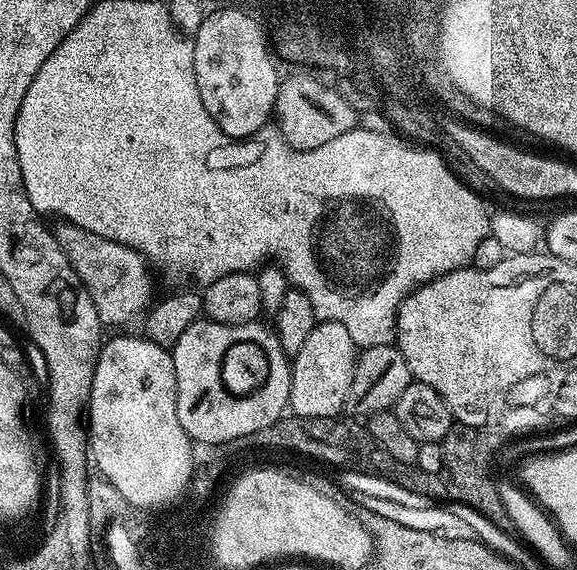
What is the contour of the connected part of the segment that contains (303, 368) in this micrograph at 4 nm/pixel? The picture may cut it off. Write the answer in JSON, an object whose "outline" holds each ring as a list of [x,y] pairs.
{"outline":[[[317,321],[316,327],[306,336],[302,348],[291,359],[292,379],[288,404],[291,413],[298,418],[334,418],[348,404],[350,384],[354,380],[354,368],[358,348],[350,340],[350,332],[337,322]]]}

